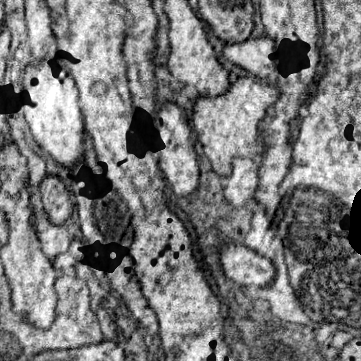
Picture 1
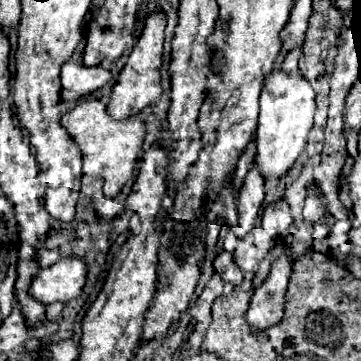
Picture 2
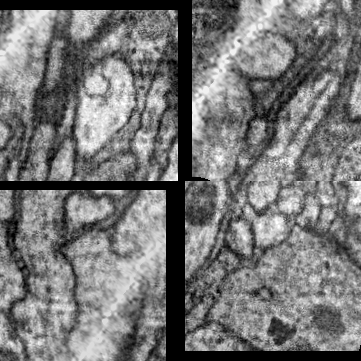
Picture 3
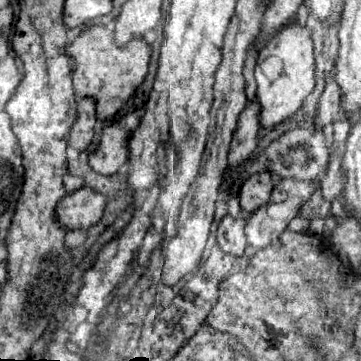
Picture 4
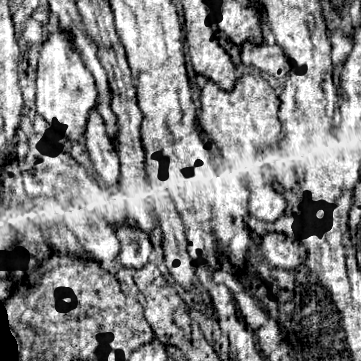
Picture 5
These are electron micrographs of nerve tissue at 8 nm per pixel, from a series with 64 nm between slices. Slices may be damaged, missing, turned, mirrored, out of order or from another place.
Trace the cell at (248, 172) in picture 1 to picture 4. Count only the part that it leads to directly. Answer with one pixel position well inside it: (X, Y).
(79, 136)

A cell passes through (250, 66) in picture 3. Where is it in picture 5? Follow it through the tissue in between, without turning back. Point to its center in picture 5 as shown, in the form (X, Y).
(281, 251)

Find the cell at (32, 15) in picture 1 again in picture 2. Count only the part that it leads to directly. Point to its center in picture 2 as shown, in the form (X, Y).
(289, 65)

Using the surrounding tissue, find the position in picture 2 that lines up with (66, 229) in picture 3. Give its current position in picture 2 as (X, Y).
(66, 100)

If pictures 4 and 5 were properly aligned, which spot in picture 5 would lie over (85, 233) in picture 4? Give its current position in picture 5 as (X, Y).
(283, 278)

